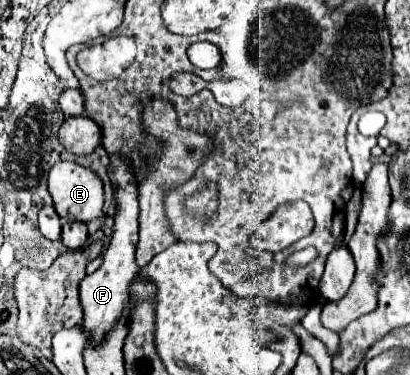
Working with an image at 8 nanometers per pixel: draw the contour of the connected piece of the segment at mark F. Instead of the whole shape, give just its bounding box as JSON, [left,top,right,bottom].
[81,156,139,344]

